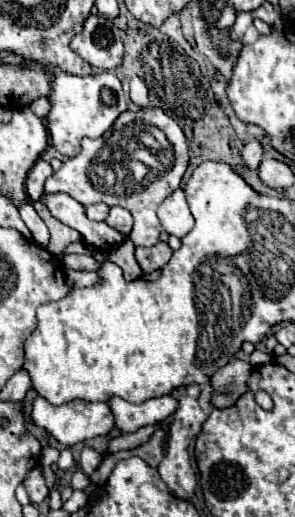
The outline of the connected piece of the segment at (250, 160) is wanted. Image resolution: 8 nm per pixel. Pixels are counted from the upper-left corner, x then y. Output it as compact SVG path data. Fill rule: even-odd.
M250 141L244 145L244 151L242 151L242 159L244 159L244 165L252 171L258 169L260 161L262 161L262 147L258 141Z

